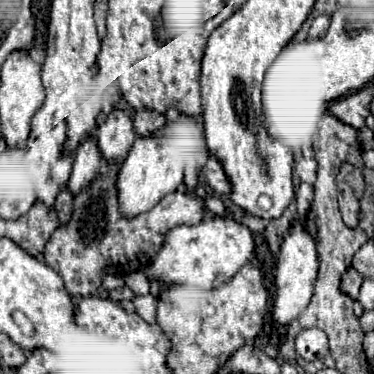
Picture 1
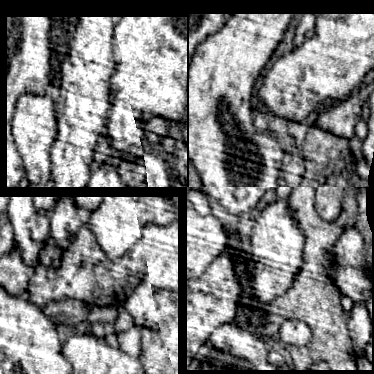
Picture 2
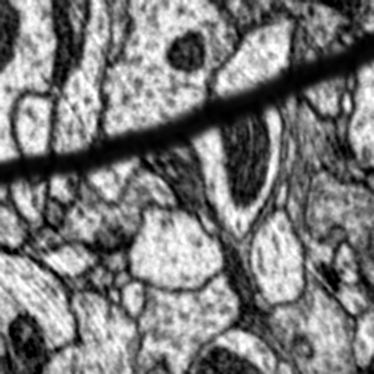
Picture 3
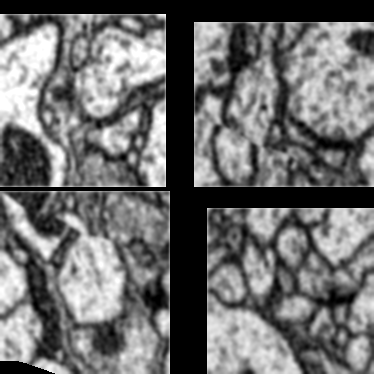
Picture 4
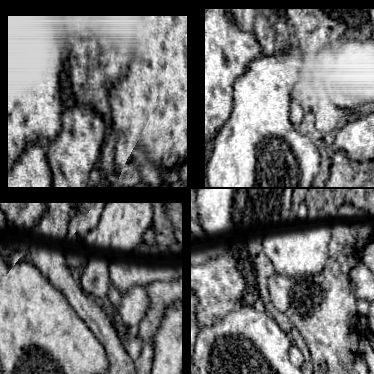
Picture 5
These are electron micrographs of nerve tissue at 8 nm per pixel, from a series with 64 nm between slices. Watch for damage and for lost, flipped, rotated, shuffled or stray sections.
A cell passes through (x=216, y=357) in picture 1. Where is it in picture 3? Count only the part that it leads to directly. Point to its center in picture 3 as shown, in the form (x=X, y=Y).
(x=177, y=324)

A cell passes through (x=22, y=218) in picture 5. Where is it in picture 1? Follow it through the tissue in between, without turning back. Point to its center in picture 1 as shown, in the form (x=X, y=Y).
(x=20, y=97)

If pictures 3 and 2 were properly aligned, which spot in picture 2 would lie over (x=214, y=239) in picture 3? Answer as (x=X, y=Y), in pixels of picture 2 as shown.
(x=209, y=224)

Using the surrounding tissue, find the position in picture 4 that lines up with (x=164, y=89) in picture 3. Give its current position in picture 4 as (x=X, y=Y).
(x=341, y=71)

